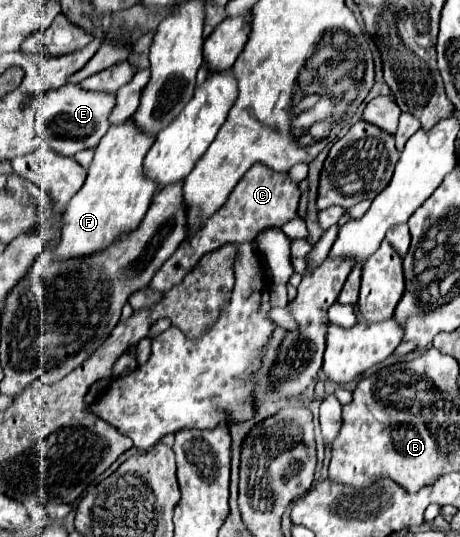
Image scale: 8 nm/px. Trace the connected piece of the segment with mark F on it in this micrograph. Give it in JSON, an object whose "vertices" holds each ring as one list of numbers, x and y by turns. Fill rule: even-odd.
{"vertices":[[133,119,111,125,103,141,95,149,95,159,87,171,87,179,79,193,69,201,63,215,63,231,59,245,53,247,53,259,71,259,95,253,111,245,121,233,133,231,149,209,157,185,143,171,147,149,155,143,155,133,139,131]]}

